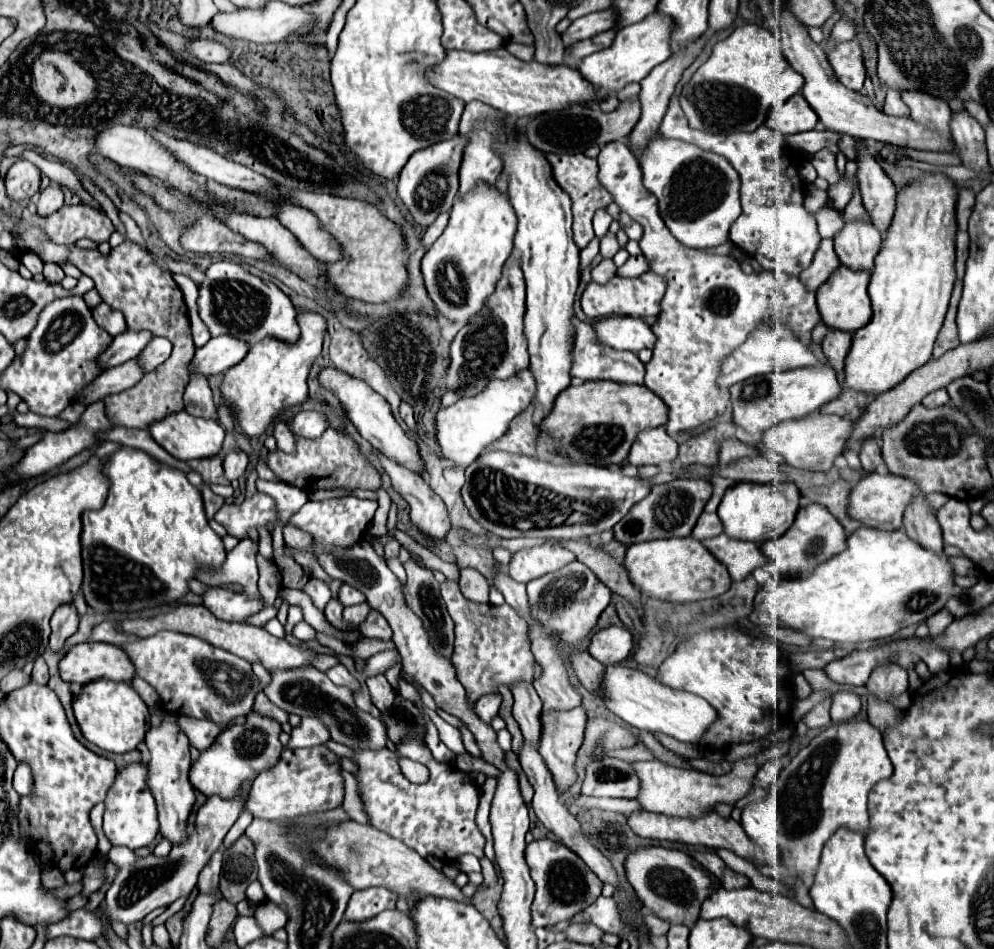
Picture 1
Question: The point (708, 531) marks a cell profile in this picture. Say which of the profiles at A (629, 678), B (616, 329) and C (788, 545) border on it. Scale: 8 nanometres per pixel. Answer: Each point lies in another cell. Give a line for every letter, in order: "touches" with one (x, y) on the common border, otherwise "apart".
A: apart
B: apart
C: apart

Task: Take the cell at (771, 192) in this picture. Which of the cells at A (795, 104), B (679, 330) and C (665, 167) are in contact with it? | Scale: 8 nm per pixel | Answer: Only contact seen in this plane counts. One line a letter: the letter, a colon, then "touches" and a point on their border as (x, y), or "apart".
A: touches (776, 132)
B: touches (790, 275)
C: touches (726, 159)

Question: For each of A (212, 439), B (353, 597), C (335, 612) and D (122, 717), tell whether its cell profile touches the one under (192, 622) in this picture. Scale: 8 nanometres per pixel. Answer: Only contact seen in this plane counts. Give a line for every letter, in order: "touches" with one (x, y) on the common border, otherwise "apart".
A: apart
B: apart
C: apart
D: apart

